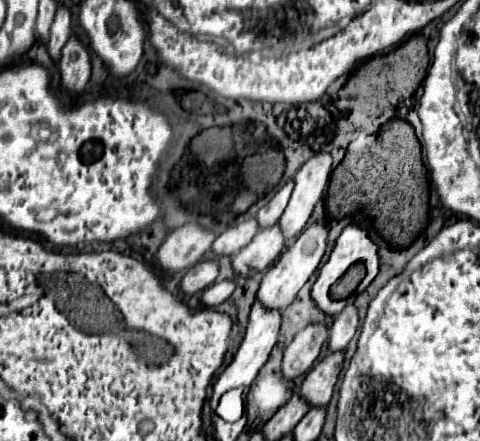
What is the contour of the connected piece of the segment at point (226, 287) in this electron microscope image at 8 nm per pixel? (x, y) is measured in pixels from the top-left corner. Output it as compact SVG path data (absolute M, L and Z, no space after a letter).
M235 279L213 283L213 285L203 293L201 301L203 301L205 307L217 307L217 305L221 305L225 299L231 297L231 293L235 291L235 287L237 287L237 281L235 281Z

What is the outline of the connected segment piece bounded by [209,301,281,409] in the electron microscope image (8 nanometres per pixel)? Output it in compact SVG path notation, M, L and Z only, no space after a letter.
M255 301L253 303L253 309L251 309L251 315L249 315L249 325L247 325L247 333L243 337L243 343L239 347L239 351L235 353L233 361L227 365L227 369L219 375L217 383L213 385L213 395L209 399L211 403L211 409L217 407L219 399L223 393L227 393L229 389L233 387L241 387L243 389L243 400L246 400L247 389L251 385L251 381L255 379L255 375L259 373L259 369L265 365L271 349L277 345L277 335L279 335L279 327L281 327L281 311L277 309L267 309L263 303Z

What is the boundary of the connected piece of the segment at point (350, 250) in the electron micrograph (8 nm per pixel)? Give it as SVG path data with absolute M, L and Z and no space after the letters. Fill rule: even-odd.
M351 221L351 223L343 229L343 233L339 235L339 239L337 239L337 243L335 243L335 249L331 251L327 263L321 267L319 277L317 277L317 281L315 281L315 285L313 285L313 299L315 299L315 303L319 303L319 309L321 309L321 311L325 311L325 313L329 313L329 315L335 317L339 311L343 311L345 305L349 305L347 299L343 299L343 301L331 299L329 291L331 291L331 285L333 285L339 277L343 277L343 273L345 273L345 271L349 269L349 265L353 265L355 261L365 261L365 267L367 267L367 275L365 275L365 279L363 279L363 281L359 283L359 287L357 287L357 293L361 293L361 291L375 279L375 275L377 275L377 271L379 271L379 247L377 247L377 243L369 237L369 229L367 229L367 227L363 227L363 225L355 223L355 221Z

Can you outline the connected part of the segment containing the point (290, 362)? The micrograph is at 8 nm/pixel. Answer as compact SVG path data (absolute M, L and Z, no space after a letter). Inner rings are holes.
M311 323L301 329L291 345L283 351L283 375L287 379L295 379L311 369L315 359L321 353L323 343L329 337L329 327L325 323Z

